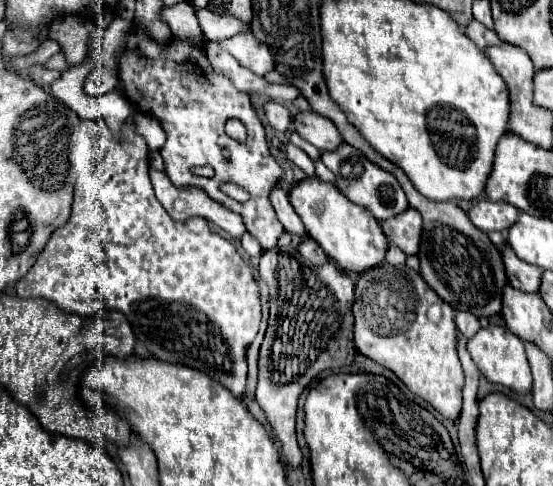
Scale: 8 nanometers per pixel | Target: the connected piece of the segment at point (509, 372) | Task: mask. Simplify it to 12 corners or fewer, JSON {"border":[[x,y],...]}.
{"border":[[489,324],[467,352],[489,382],[529,392],[525,344]]}

